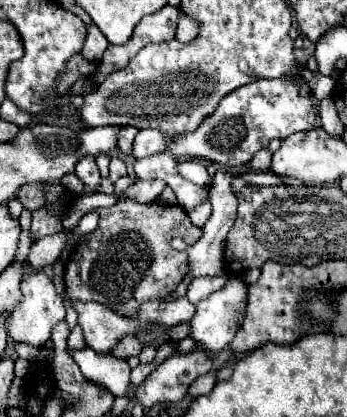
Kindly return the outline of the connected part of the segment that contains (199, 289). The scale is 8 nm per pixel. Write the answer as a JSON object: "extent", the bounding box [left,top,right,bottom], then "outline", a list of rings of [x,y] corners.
{"extent":[186,274,228,304],"outline":[[[222,274],[222,276],[216,276],[216,278],[194,278],[188,286],[188,292],[186,292],[186,298],[192,302],[192,304],[198,304],[200,300],[208,298],[212,292],[218,292],[220,288],[224,288],[224,284],[228,282],[228,276]]]}

